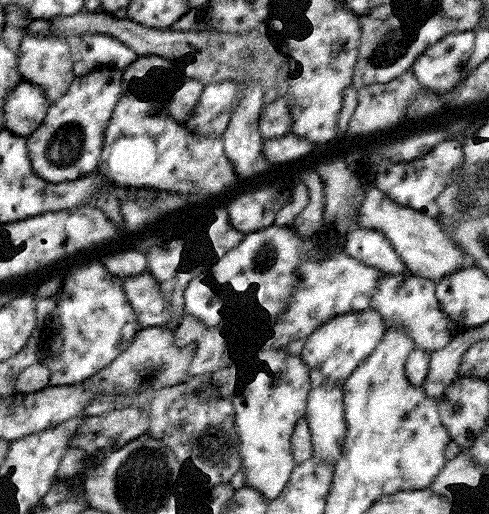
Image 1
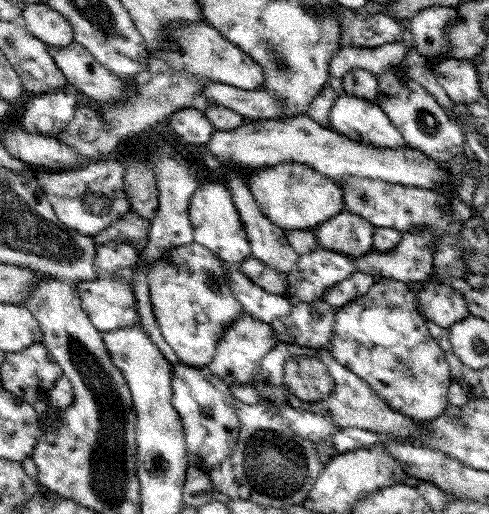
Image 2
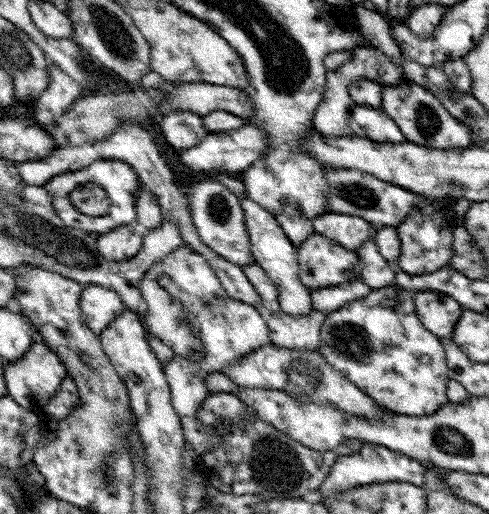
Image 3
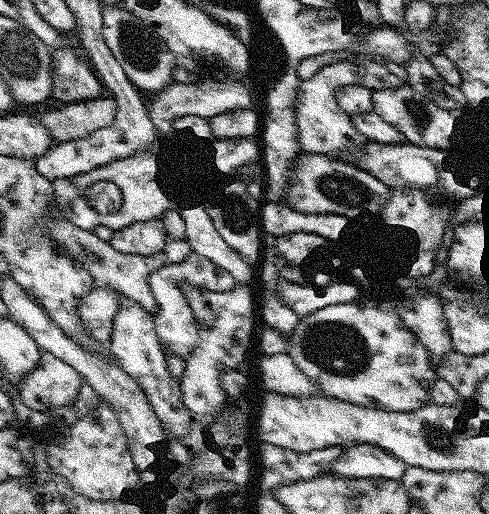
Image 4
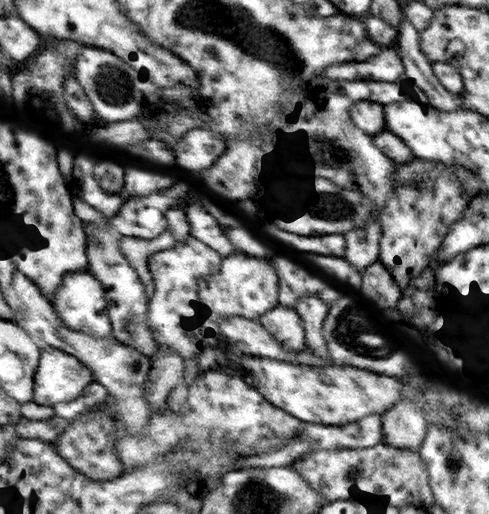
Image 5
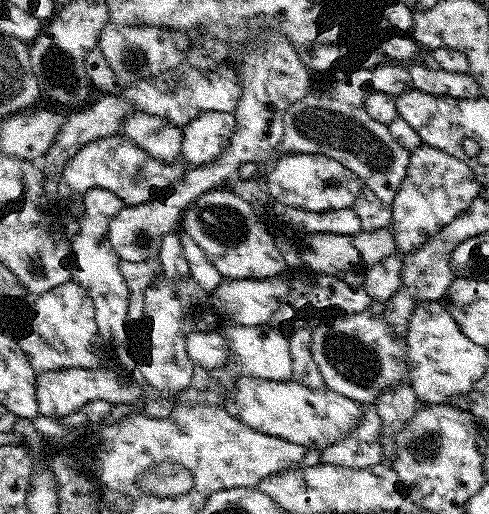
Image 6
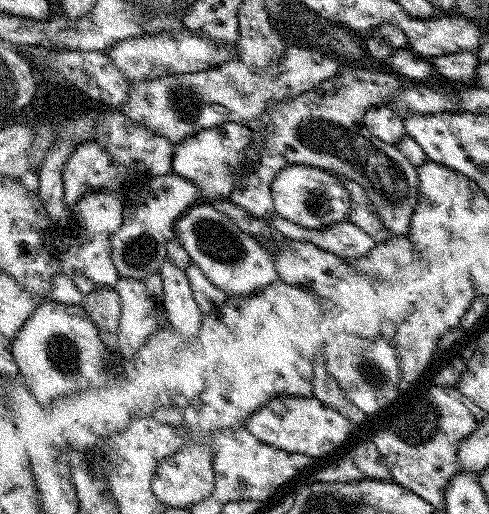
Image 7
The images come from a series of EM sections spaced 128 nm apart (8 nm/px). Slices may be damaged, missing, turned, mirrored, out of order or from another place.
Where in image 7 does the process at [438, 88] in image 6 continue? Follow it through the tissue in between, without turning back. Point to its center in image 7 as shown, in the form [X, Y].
[473, 100]

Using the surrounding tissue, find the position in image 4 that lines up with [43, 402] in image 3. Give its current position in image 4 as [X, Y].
[51, 402]

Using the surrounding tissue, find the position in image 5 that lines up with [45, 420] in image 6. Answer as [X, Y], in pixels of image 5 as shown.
[51, 410]

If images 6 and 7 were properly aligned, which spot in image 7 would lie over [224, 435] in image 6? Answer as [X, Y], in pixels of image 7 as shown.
[243, 444]

